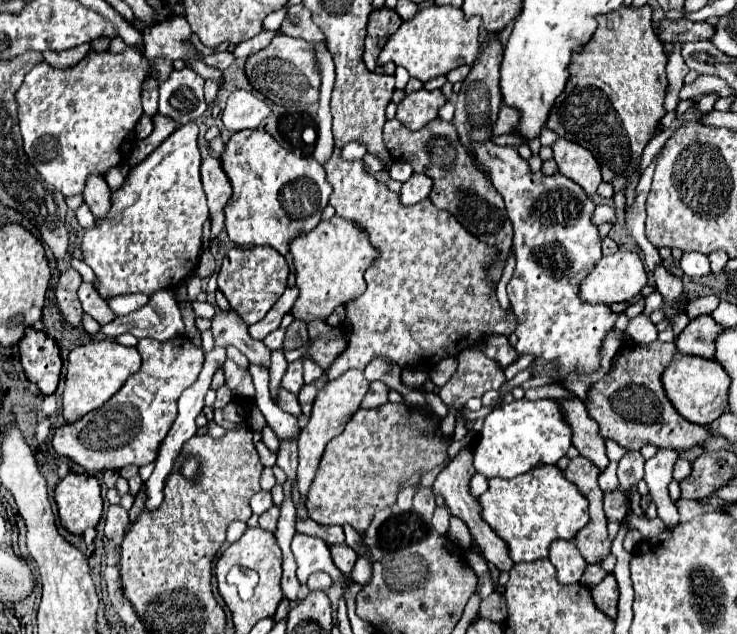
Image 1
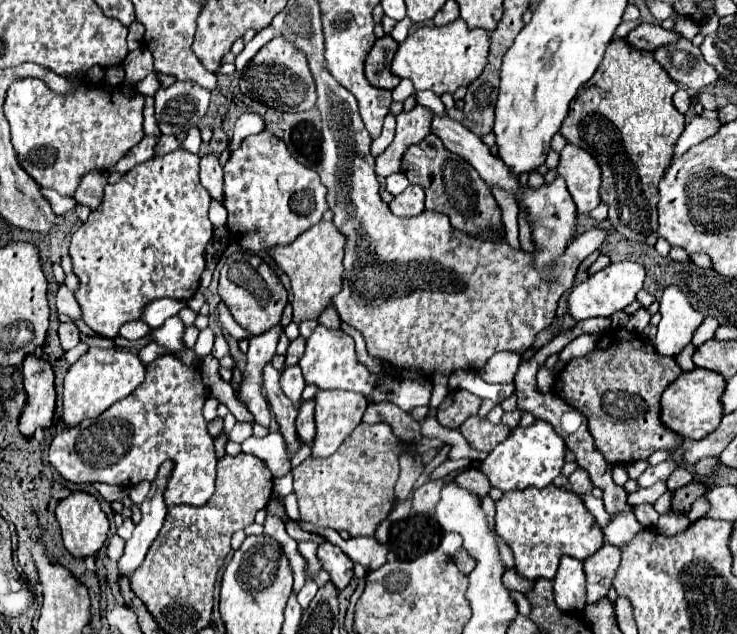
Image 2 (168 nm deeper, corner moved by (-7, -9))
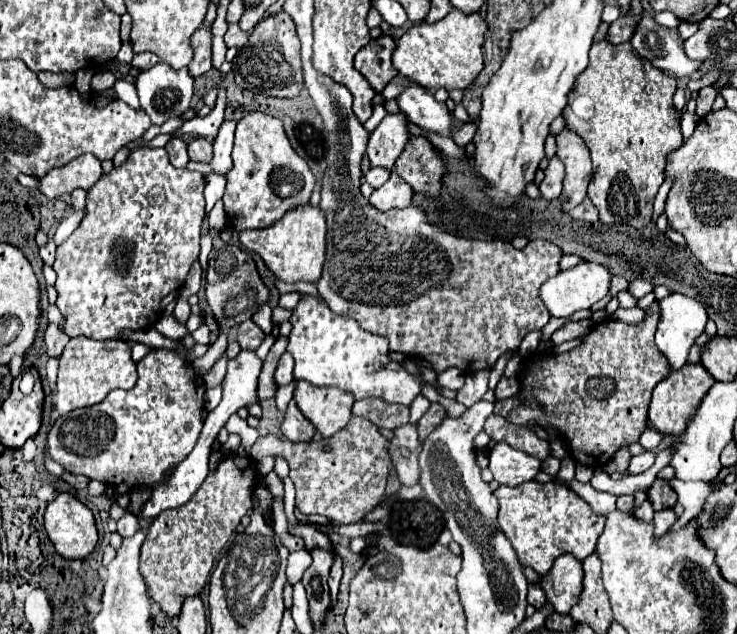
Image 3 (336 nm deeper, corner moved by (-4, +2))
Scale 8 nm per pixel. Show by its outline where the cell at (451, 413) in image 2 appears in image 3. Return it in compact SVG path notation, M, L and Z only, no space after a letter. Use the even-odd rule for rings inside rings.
M432 403L430 409L422 415L422 419L418 421L418 433L420 433L420 439L424 441L426 435L436 429L442 421L446 419L446 409L440 405L440 403Z

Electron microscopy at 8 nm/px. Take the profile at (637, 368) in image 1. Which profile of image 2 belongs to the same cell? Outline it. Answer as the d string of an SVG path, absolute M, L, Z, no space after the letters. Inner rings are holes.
M617 328L617 330L607 330L599 336L599 342L593 352L573 358L567 362L565 370L557 376L555 380L555 394L565 400L571 408L579 410L581 414L587 416L587 428L589 434L595 440L595 448L603 454L607 464L629 464L635 460L645 460L649 458L655 450L675 450L679 442L683 442L675 432L669 432L661 420L659 420L659 398L663 390L681 376L681 368L675 362L675 358L667 358L657 354L653 344L643 342L641 336L629 336L627 330Z

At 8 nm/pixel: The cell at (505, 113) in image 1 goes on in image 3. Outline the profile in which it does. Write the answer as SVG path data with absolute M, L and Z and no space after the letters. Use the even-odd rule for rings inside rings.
M464 123L462 125L462 129L454 135L454 141L458 143L458 145L468 145L472 139L474 139L474 131L476 131L478 127L476 127L476 123Z

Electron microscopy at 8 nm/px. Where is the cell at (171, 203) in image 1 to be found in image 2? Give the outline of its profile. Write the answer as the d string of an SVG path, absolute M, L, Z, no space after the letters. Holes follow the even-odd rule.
M175 150L171 154L165 156L155 156L143 164L137 164L135 168L131 168L127 174L123 174L123 178L115 184L107 184L103 190L103 202L99 204L97 210L91 210L87 222L83 222L79 226L79 230L71 236L71 246L69 246L69 256L71 256L71 264L73 264L73 274L79 278L79 288L75 290L75 300L81 306L81 320L97 334L103 338L117 338L119 336L119 328L131 320L141 320L143 316L143 308L157 300L157 298L175 298L175 300L189 300L193 298L195 290L199 288L199 276L205 268L205 244L213 238L213 224L207 218L207 210L209 210L209 202L211 196L209 192L205 192L205 188L201 188L199 176L197 176L197 154L191 154L187 150Z

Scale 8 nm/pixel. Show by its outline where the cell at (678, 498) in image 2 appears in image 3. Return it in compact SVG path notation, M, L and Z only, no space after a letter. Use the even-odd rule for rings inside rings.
M656 479L656 481L652 483L652 487L648 489L648 499L652 501L652 505L654 505L656 511L674 507L674 505L678 503L676 491L674 491L674 489L670 487L670 483L664 481L664 479Z

